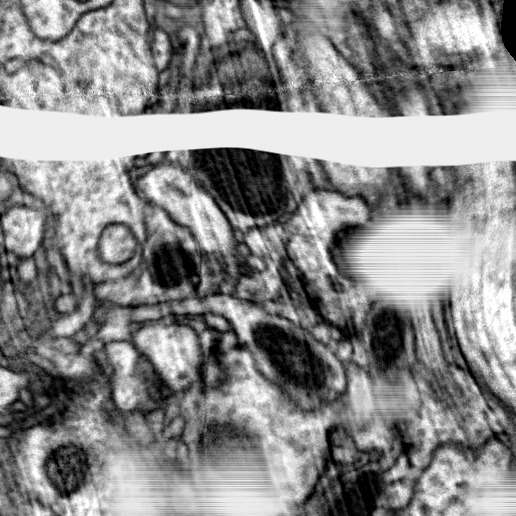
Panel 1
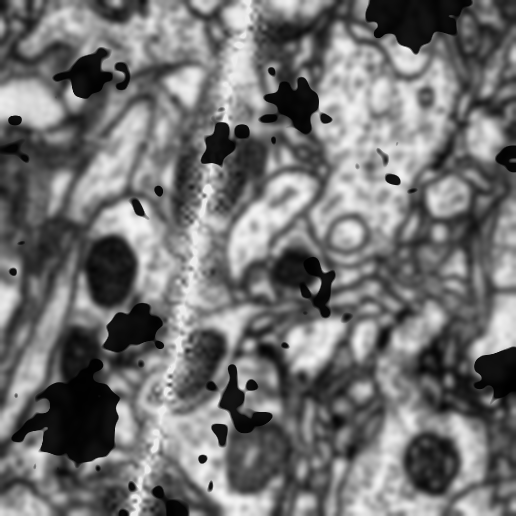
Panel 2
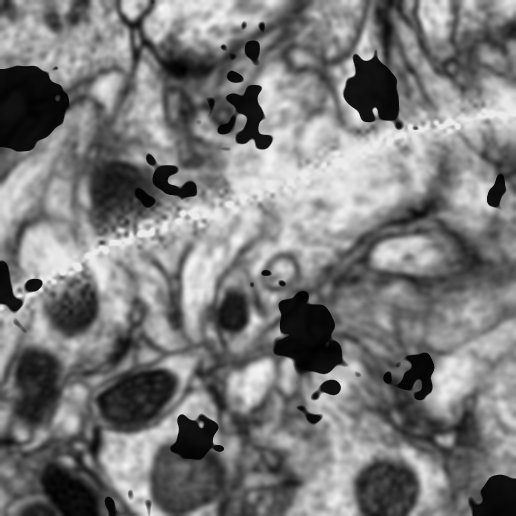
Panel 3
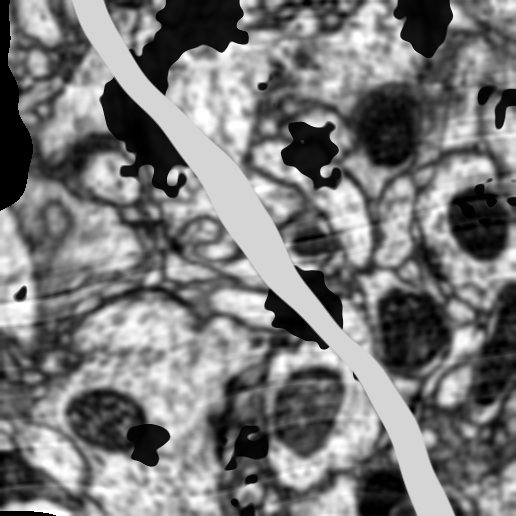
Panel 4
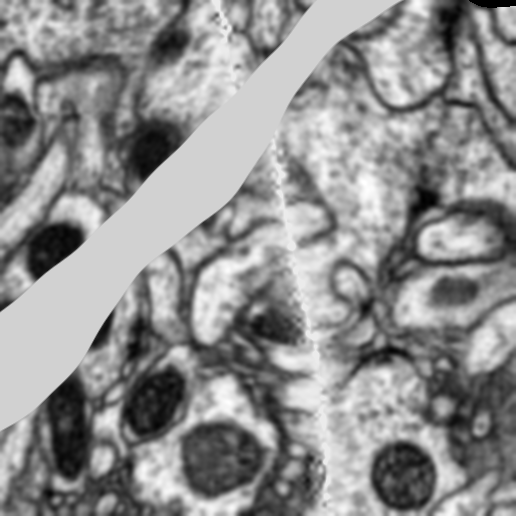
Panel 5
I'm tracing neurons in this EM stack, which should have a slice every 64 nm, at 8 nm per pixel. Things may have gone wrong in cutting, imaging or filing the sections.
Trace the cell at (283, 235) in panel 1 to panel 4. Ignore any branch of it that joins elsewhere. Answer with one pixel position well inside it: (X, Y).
(422, 177)

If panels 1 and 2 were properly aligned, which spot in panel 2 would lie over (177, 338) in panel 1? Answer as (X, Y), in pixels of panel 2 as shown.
(303, 334)

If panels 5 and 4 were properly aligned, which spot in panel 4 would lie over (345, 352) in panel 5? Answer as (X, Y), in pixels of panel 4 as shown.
(198, 283)

